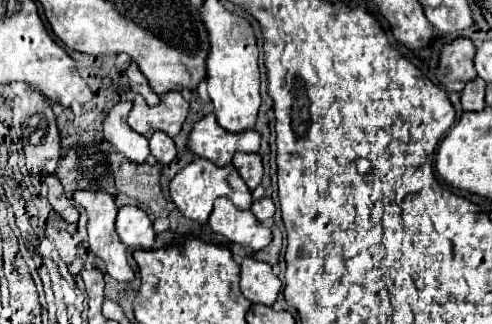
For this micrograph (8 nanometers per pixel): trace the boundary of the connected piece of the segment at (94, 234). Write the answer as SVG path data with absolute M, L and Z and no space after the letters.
M77 191L73 193L73 199L77 201L77 205L81 205L87 215L89 215L89 223L87 223L87 231L89 231L89 247L95 255L99 255L105 261L107 273L117 279L117 281L133 281L133 269L127 261L127 247L121 243L121 239L115 233L115 217L117 217L117 205L113 201L113 197L105 191Z

